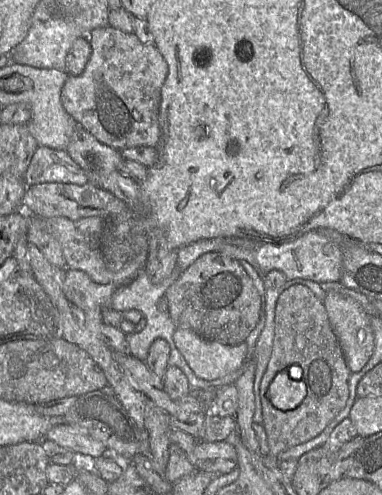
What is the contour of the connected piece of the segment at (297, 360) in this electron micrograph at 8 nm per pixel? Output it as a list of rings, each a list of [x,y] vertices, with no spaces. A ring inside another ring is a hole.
[[[301,284],[285,290],[277,300],[273,350],[260,386],[261,425],[267,434],[271,458],[278,459],[287,449],[315,438],[325,429],[346,405],[350,375],[323,302]],[[291,366],[302,370],[307,395],[296,409],[281,411],[273,407],[269,400],[269,386],[277,373]]]

